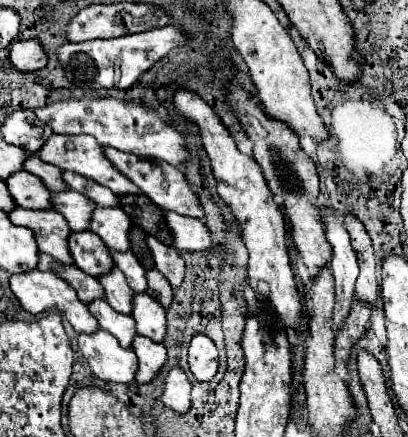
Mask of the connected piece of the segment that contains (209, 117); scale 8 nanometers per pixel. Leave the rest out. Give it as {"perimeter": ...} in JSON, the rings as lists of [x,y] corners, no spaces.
{"perimeter":[[[189,91],[175,93],[175,107],[181,115],[185,115],[187,119],[197,123],[205,151],[211,159],[213,175],[217,179],[219,197],[231,207],[233,215],[239,221],[243,241],[245,241],[245,247],[249,251],[249,265],[247,265],[249,285],[253,289],[257,289],[257,283],[265,281],[271,289],[269,305],[279,315],[281,327],[285,331],[287,329],[297,331],[299,323],[301,323],[301,297],[297,293],[295,275],[293,275],[289,251],[285,245],[285,221],[283,221],[281,209],[273,201],[273,193],[267,187],[267,181],[261,173],[261,167],[255,163],[255,159],[243,155],[235,147],[235,141],[229,135],[229,131],[225,129],[225,125],[221,123],[221,119],[213,113],[213,109],[199,95],[189,93]]]}

